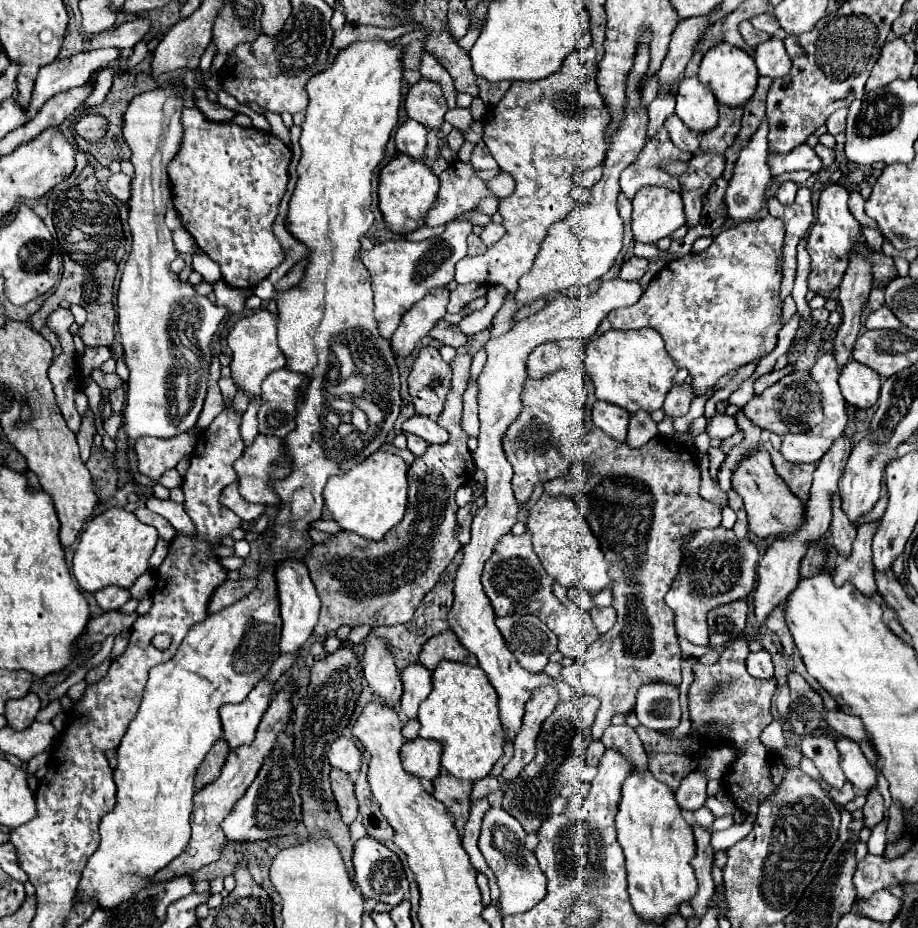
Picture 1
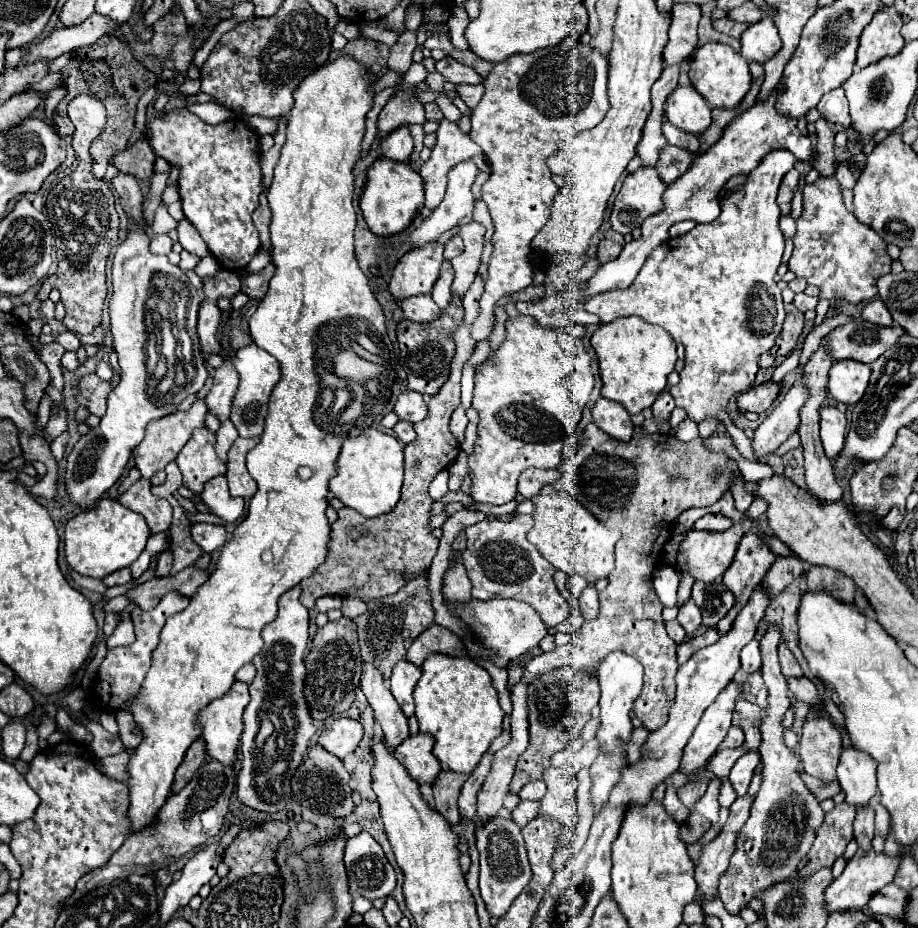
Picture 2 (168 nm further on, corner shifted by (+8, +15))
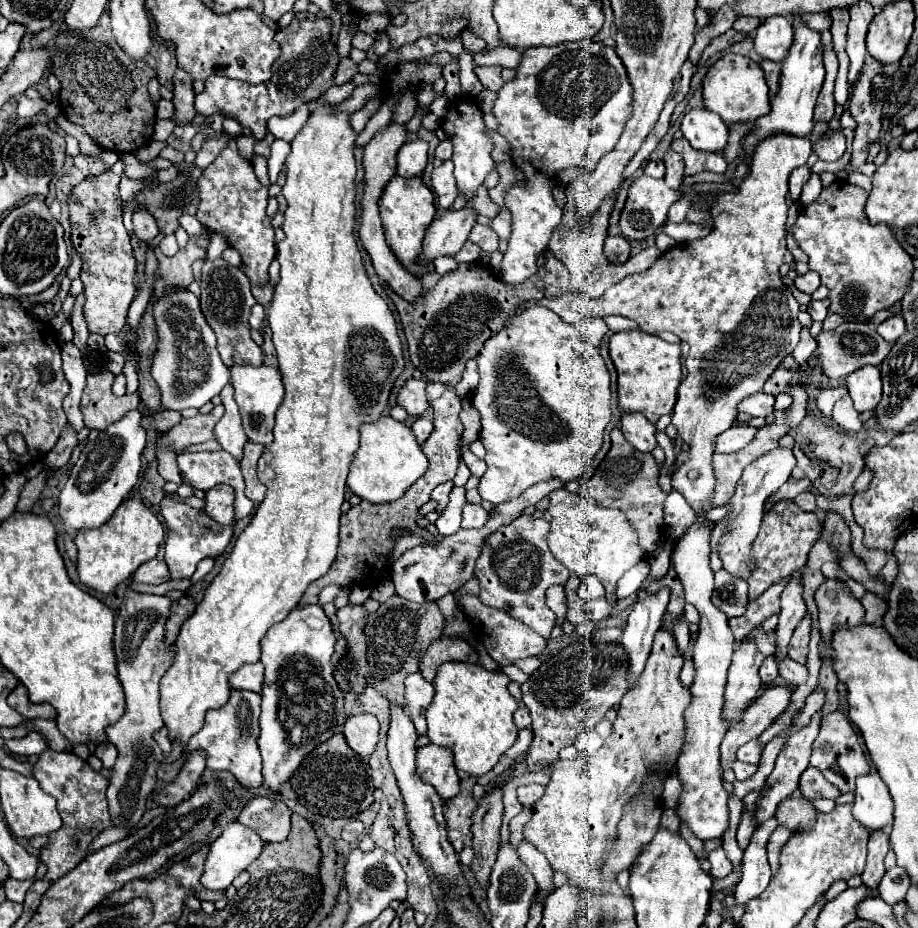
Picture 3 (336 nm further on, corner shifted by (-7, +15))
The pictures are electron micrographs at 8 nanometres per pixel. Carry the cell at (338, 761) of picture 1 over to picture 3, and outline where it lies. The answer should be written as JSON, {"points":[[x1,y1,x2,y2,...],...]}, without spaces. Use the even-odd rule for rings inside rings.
{"points":[[357,714,347,718,343,726,343,736,347,746,359,754,359,756,369,756,375,750,377,736,379,736,379,722,373,714]]}

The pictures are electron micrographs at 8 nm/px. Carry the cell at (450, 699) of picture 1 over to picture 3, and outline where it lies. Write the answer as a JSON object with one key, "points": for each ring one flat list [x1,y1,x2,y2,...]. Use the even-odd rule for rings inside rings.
{"points":[[445,662,433,680,435,698,427,708,427,736,437,746,449,746,455,752,455,768,471,776,487,774,501,754,517,738,513,714,515,698,509,694,511,678,503,672,489,672,479,664]]}

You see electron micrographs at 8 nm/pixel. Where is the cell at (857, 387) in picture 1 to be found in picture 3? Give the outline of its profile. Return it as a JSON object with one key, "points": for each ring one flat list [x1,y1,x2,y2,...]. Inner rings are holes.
{"points":[[867,366,851,372,845,378,849,396,855,402,857,412,873,410,881,400,881,370,879,366]]}

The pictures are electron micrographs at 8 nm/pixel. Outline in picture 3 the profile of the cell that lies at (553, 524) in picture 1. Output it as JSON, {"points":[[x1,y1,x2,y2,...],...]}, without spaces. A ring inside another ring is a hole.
{"points":[[559,488,555,492,549,494,549,514,553,516,551,518,551,530,547,534,547,544,549,544,549,550,553,552,553,556,565,566,569,568,571,572,575,572,581,580,589,574,595,574,607,594,613,594,615,592,615,584,617,580,631,568,635,566,637,562,643,560,643,552,641,548,637,548,637,530,627,524,627,516,619,510,613,510,613,508,603,508,599,504,595,504,593,500,585,498,583,494,575,494,575,492,569,492,567,488]]}

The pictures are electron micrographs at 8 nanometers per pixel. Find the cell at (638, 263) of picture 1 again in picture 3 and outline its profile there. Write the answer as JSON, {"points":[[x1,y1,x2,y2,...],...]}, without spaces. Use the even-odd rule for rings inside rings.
{"points":[[607,236,605,240,605,258,613,264,623,264,631,256,631,246,623,236]]}

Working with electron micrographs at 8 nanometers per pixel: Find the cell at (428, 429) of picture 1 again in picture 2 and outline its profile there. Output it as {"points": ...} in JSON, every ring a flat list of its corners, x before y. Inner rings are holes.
{"points":[[406,390,406,392,400,392,400,396,394,404,394,412,398,414,400,420,408,420,414,424,414,422,420,422,426,418,428,408,426,408,422,394,418,394,414,390]]}

